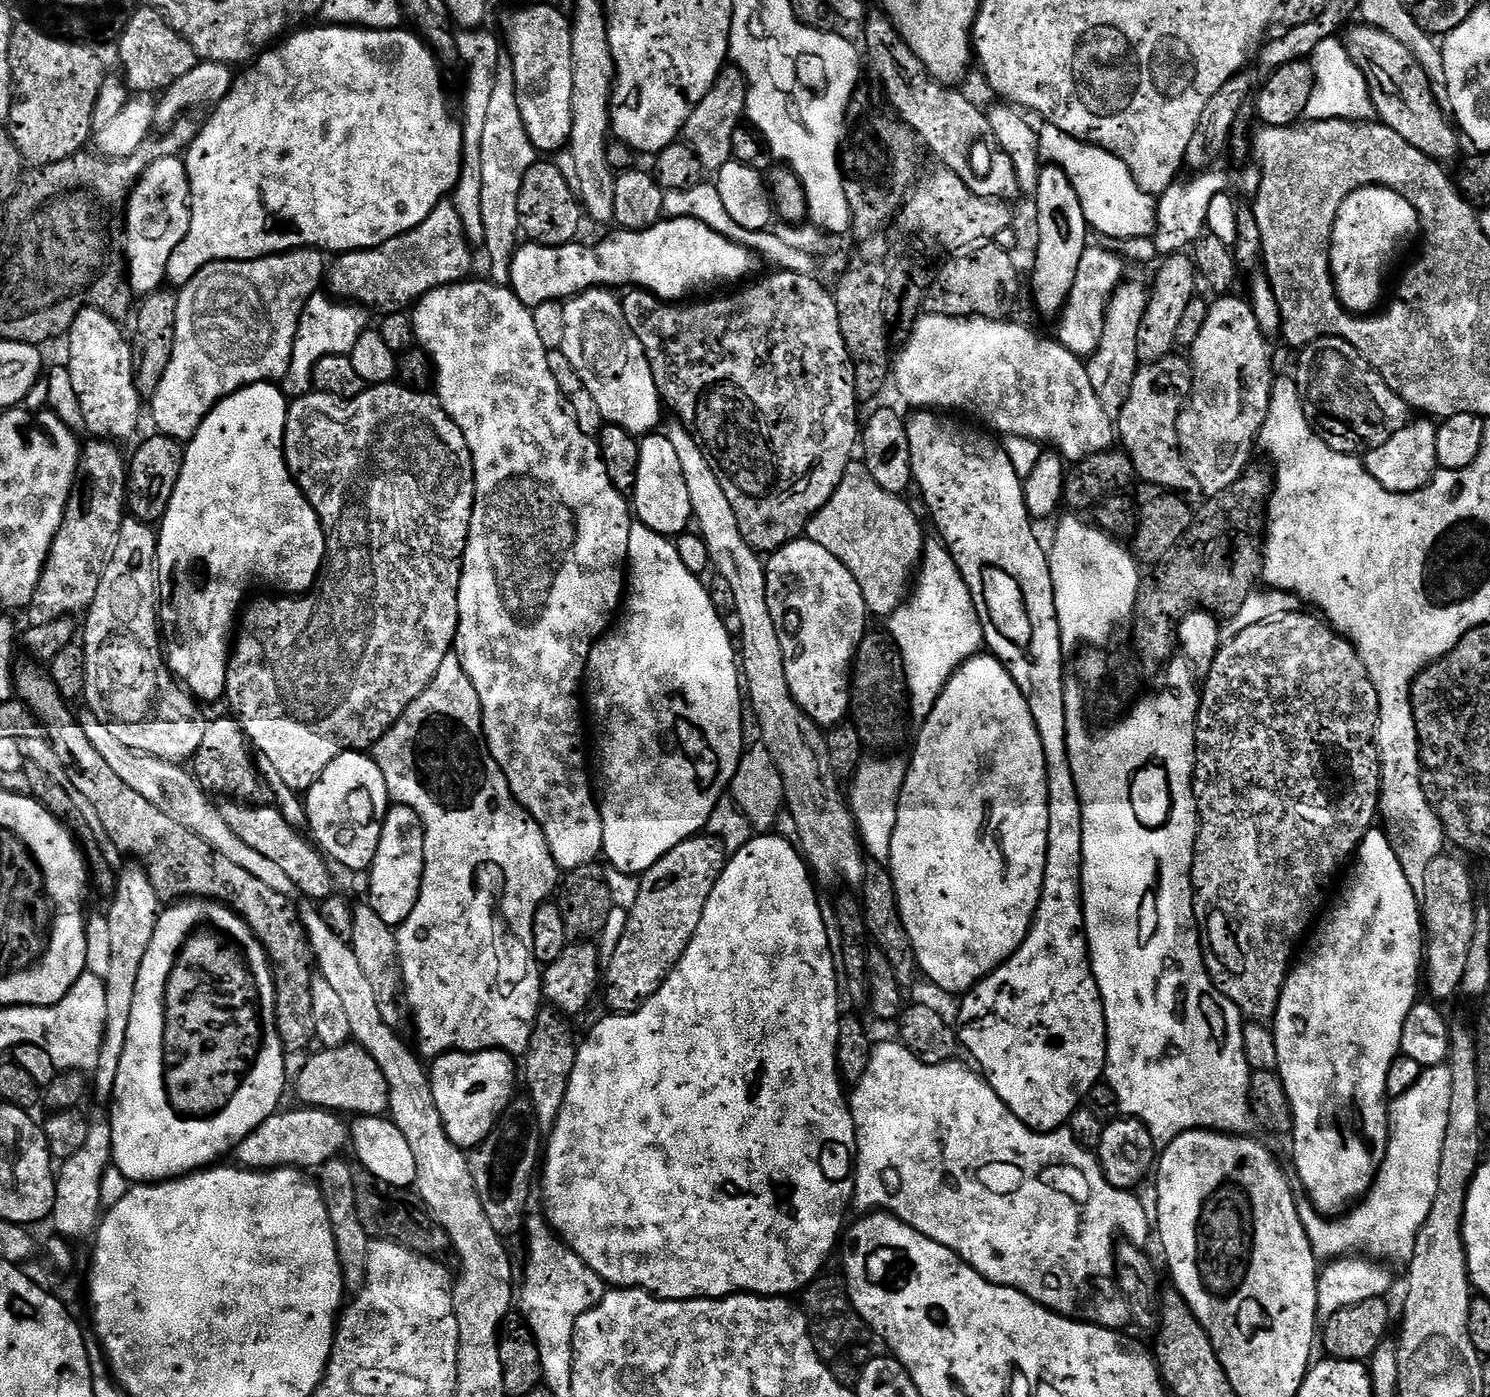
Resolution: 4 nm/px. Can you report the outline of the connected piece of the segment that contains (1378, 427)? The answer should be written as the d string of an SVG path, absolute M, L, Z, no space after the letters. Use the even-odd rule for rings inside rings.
M1323 336L1314 342L1310 342L1306 347L1299 349L1300 361L1296 364L1294 379L1300 391L1300 400L1304 403L1304 413L1308 419L1308 424L1315 430L1316 435L1322 437L1326 446L1330 446L1336 452L1346 452L1349 454L1367 454L1374 451L1382 442L1390 442L1398 430L1402 430L1410 423L1410 409L1408 403L1394 394L1390 386L1346 342L1337 336Z

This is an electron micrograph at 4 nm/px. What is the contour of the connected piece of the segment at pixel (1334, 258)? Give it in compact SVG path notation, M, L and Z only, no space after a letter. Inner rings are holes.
M1371 184L1368 188L1359 188L1349 194L1340 203L1336 211L1336 221L1332 231L1332 245L1328 251L1328 261L1332 267L1332 279L1336 282L1336 293L1341 304L1350 312L1357 314L1372 314L1381 307L1380 299L1384 296L1384 275L1396 256L1396 251L1403 244L1408 244L1412 239L1417 239L1420 232L1420 219L1402 194L1389 188L1381 188L1378 184Z

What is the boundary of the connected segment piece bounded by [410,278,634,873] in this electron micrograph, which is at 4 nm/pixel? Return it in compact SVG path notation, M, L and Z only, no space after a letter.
M469 278L463 282L430 290L422 299L416 301L410 312L414 322L416 343L432 360L434 395L446 410L446 414L450 414L458 430L462 430L462 438L466 438L466 446L470 446L470 454L474 462L476 497L470 518L466 550L460 566L458 586L460 625L456 631L454 648L470 682L474 682L474 690L478 690L484 715L484 737L488 739L488 749L494 762L498 762L502 774L506 774L506 782L510 786L512 797L535 818L538 826L542 826L542 834L546 834L546 842L550 846L550 854L554 862L565 873L569 873L578 866L593 863L604 851L600 806L594 795L594 784L588 781L588 764L584 761L584 740L580 737L582 685L586 680L590 650L596 645L596 641L613 627L626 596L626 565L634 516L625 493L619 492L610 482L610 474L606 474L599 443L593 437L582 434L574 418L574 410L568 405L568 399L562 394L558 382L554 382L554 374L550 374L549 349L544 348L541 340L538 339L532 309L525 306L512 293L511 287L493 284L487 279L484 279L485 281L476 279Z

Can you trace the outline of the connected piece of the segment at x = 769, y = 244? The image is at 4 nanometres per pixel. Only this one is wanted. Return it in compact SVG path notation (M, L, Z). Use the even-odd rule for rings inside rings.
M705 182L694 186L690 190L665 192L664 215L674 220L678 218L694 218L698 222L710 226L710 230L730 238L735 244L741 244L743 248L748 248L749 251L759 254L763 259L765 256L766 259L776 264L774 266L777 269L785 272L797 272L803 276L810 276L817 271L815 269L816 264L818 264L817 257L802 254L802 250L790 247L787 242L782 242L782 238L776 236L775 231L751 232L742 226L738 226L738 222L734 222L734 218L730 218L730 214L726 214L726 206L722 206L722 198L718 194L715 183Z

